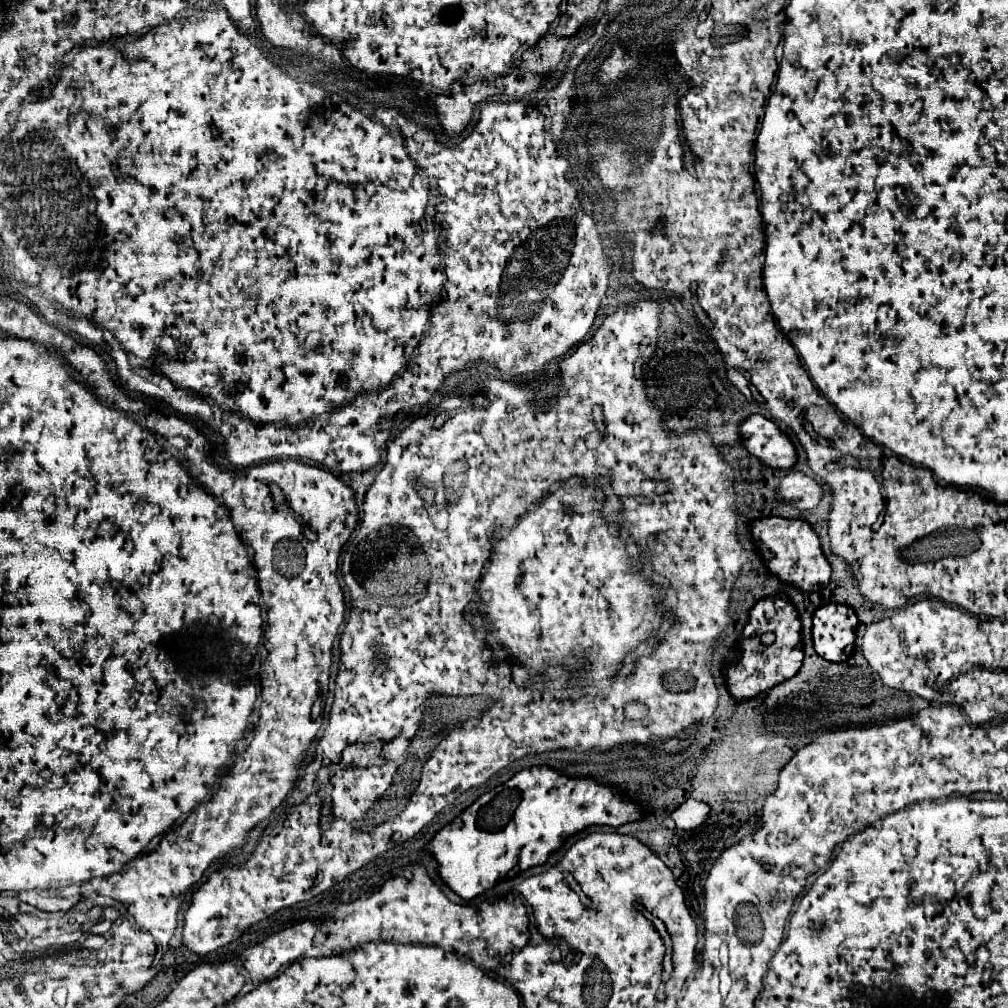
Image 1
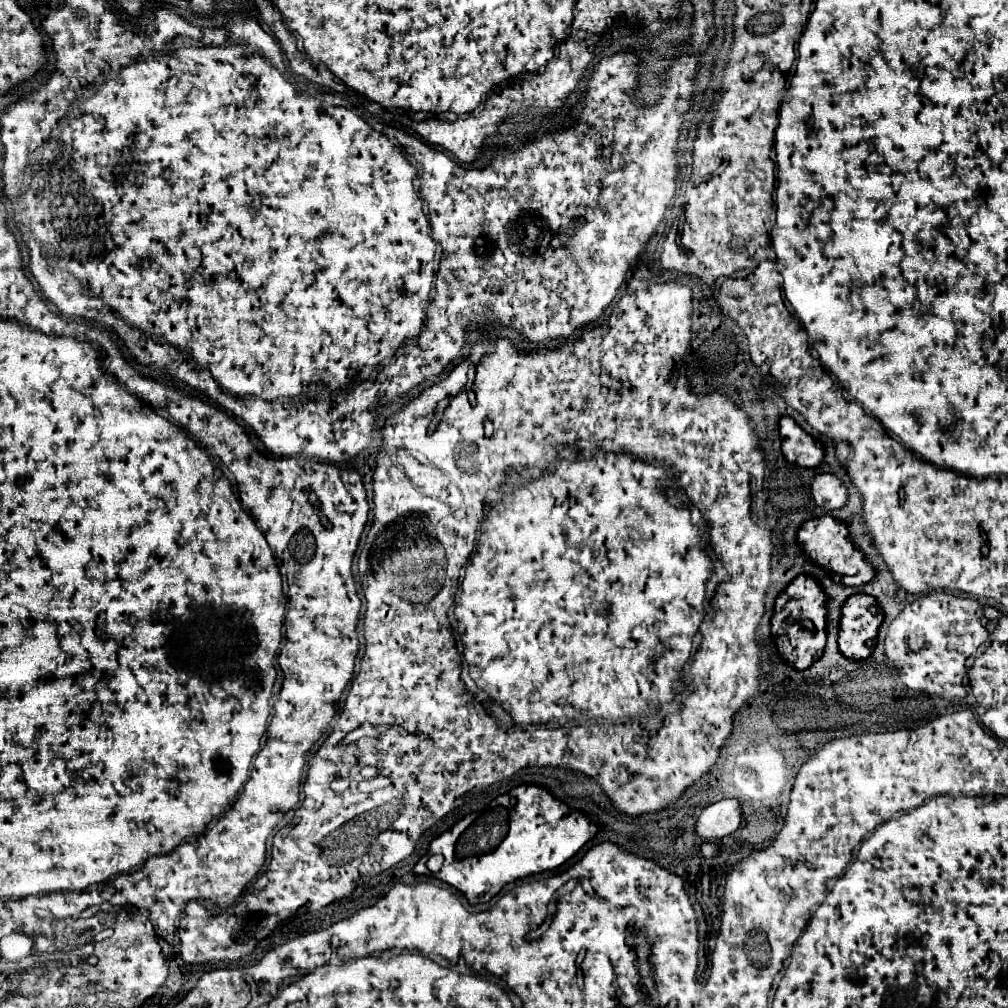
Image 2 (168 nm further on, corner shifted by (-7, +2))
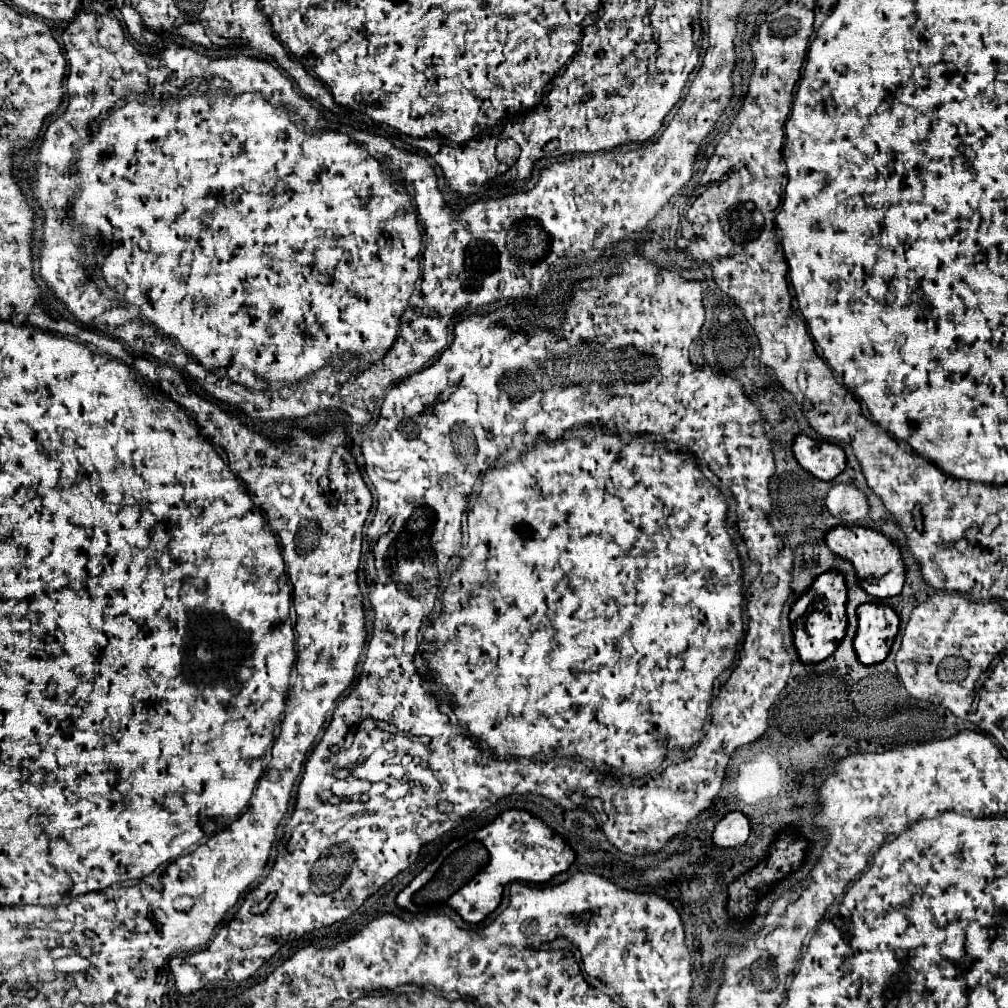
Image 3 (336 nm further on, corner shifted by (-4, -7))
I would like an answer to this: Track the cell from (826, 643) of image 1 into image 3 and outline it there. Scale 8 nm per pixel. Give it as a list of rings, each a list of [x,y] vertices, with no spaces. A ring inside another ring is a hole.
[[[865,604],[859,608],[859,628],[855,638],[855,650],[863,664],[883,662],[891,650],[891,644],[899,632],[899,616],[887,604]]]

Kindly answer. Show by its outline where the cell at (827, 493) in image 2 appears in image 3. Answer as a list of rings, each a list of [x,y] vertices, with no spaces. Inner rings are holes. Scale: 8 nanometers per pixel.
[[[853,484],[833,486],[827,494],[827,508],[835,518],[841,518],[843,524],[855,524],[869,514],[867,496]]]

